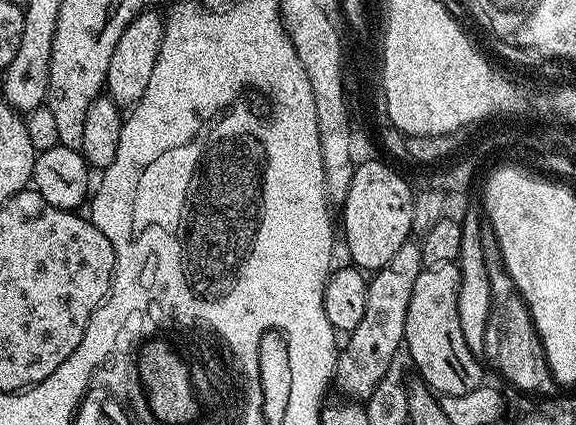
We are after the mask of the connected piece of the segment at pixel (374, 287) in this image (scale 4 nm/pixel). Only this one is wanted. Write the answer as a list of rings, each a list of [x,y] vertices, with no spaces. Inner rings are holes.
[[[410,239],[398,247],[398,251],[391,257],[390,263],[386,263],[381,269],[375,270],[371,274],[368,282],[368,294],[366,295],[366,312],[362,314],[362,320],[358,327],[347,334],[345,343],[339,350],[336,358],[336,372],[334,374],[334,385],[344,392],[343,396],[353,403],[367,402],[370,395],[374,395],[374,387],[382,383],[384,377],[393,372],[392,360],[396,357],[396,352],[401,352],[404,345],[404,328],[406,327],[406,311],[410,307],[410,291],[414,291],[414,279],[418,279],[421,268],[424,265],[420,241]]]

